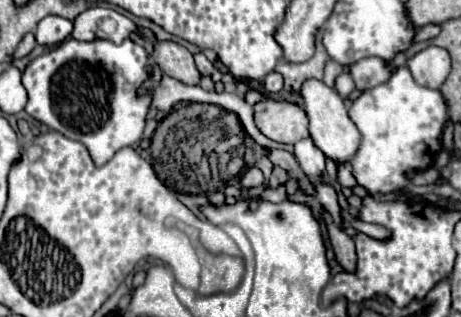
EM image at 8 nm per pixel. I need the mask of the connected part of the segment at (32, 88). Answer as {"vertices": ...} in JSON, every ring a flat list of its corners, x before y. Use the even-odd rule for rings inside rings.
{"vertices":[[69,38,59,48,31,60,25,68,23,86,29,96,25,112,59,134,85,144,93,162,105,164,117,150,141,142,153,88,143,94,139,94,139,88,149,76,149,54,131,38,121,44,101,38,91,42]]}

